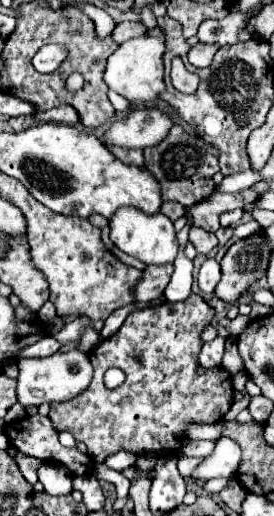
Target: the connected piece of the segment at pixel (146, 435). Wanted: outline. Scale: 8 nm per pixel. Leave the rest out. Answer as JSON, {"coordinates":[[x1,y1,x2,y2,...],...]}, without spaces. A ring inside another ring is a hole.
{"coordinates":[[194,294,184,302,164,302,160,306,134,310,114,336,102,340,90,352,90,360,94,360,94,380,90,382,90,388,82,392,82,396,70,400,70,404,52,404,52,426,58,432,70,432,78,442,84,442,88,446,88,454,96,462,104,462,106,456,120,450,132,454,176,456,176,448,186,442,184,430,190,424,220,422,234,402,232,378,200,378,200,374,196,372,198,352,202,348,200,332,212,322,212,318,214,310],[114,366,126,374,126,382,116,390,108,390,104,386,104,372]]}

